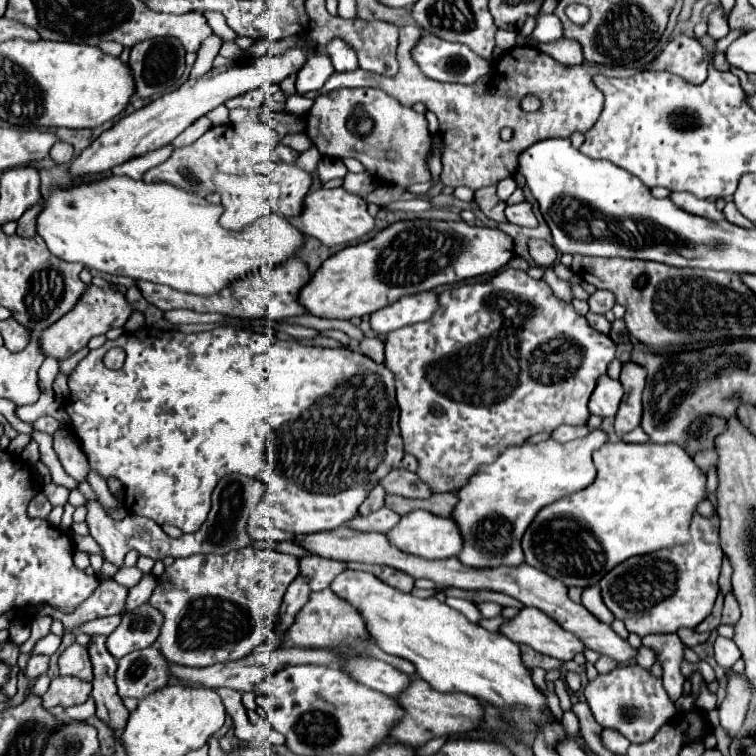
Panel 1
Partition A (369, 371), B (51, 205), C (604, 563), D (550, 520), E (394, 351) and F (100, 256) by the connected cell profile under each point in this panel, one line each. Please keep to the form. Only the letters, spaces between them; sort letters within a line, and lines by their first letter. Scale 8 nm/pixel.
A
B F
C D
E

